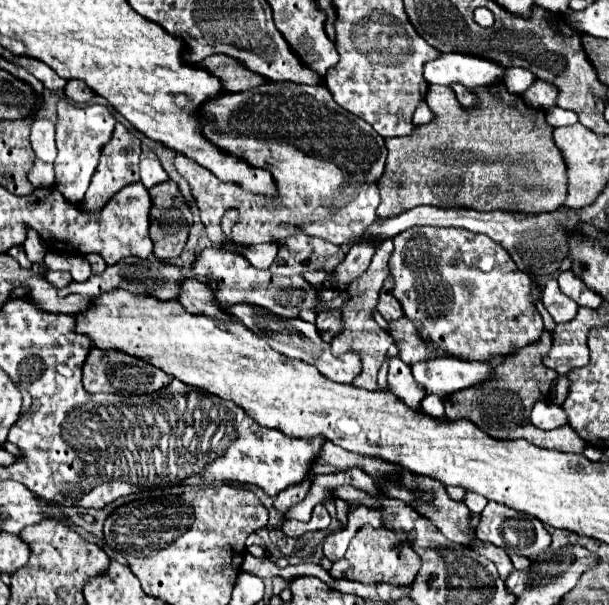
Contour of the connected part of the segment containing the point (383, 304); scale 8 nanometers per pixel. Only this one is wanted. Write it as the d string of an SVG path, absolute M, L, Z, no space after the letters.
M392 278L384 280L384 286L380 290L380 302L378 302L378 312L386 320L396 320L396 316L404 316L404 310L400 308L400 302L392 296Z

